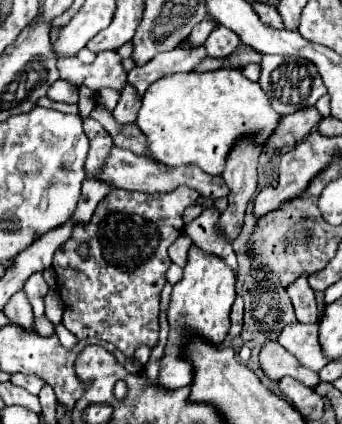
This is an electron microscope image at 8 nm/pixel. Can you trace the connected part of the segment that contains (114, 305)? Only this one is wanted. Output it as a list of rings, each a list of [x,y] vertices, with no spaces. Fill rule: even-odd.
[[[186,187],[158,195],[110,191],[98,203],[92,221],[76,225],[72,237],[54,253],[52,263],[64,301],[62,323],[70,333],[78,339],[106,339],[126,355],[132,355],[138,345],[156,345],[160,291],[172,263],[168,247],[184,231],[184,209],[198,197],[200,193]],[[82,241],[90,245],[88,261],[78,255]]]

